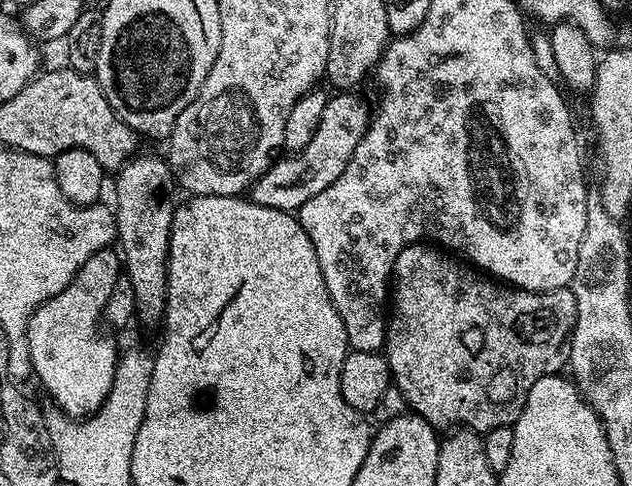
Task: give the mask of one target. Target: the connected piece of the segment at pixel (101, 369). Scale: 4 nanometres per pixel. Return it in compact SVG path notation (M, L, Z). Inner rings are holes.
M108 248L89 256L64 290L57 292L33 312L27 325L27 343L34 377L39 377L47 394L71 418L86 420L105 404L113 376L121 362L111 338L99 335L103 310L121 277L121 258Z

